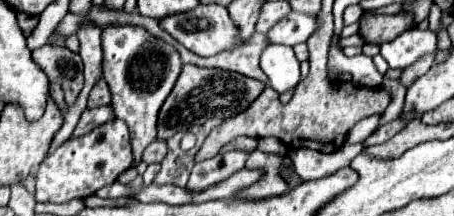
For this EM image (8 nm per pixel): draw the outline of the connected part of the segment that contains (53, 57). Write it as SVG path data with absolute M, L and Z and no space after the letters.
M48 43L42 45L40 49L34 49L32 55L34 55L34 61L42 65L50 81L62 85L64 99L68 105L72 105L84 85L84 77L82 77L84 65L80 55L72 53L68 47L48 45Z

